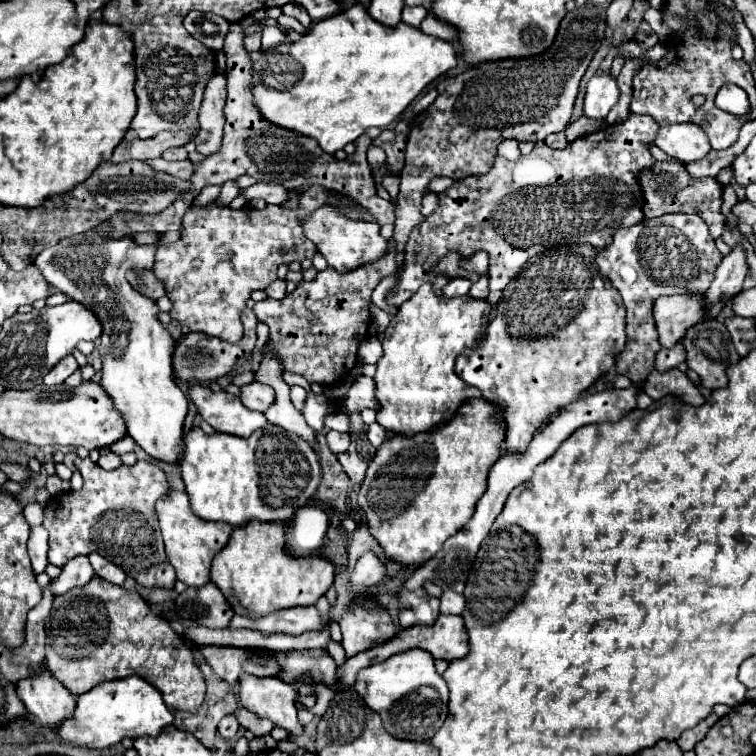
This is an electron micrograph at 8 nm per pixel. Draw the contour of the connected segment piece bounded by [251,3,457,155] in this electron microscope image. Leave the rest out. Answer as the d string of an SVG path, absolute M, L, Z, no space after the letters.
M353 5L351 9L317 21L309 33L305 33L295 43L281 43L269 51L263 51L261 59L253 65L251 87L253 105L259 115L283 129L295 131L305 137L313 137L319 147L333 155L347 143L353 143L369 127L385 129L391 125L399 113L439 75L457 65L457 55L451 43L433 39L431 35L421 35L405 23L401 27L381 27L363 5Z

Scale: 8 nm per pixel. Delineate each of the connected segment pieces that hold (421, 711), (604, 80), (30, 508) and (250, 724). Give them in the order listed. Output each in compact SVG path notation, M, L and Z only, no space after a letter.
M409 649L383 663L361 669L355 679L355 691L381 715L385 731L395 739L429 743L447 719L449 689L443 677L435 671L435 661L427 651Z
M595 73L587 83L585 93L585 117L603 119L609 109L619 101L617 79L611 73Z
M29 503L29 505L23 509L23 515L25 515L29 527L41 525L41 523L43 523L43 505L39 505L39 503Z
M245 709L235 711L235 715L237 715L237 721L239 721L249 733L253 733L255 737L267 735L267 733L271 733L271 729L275 727L269 719L261 719L261 717L253 715L251 711L245 711Z

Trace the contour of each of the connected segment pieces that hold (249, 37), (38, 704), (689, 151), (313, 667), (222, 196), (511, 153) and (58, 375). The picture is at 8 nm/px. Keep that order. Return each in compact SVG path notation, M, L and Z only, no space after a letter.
M247 31L243 45L245 45L245 51L249 51L249 53L261 51L261 31Z
M49 671L35 675L31 679L21 679L17 685L17 695L25 703L27 711L33 713L43 729L55 731L63 721L73 717L75 695L69 693Z
M693 123L665 125L657 131L653 143L659 149L663 149L669 157L681 159L683 163L703 159L705 153L711 151L709 141L705 139L705 133L701 131L701 127Z
M287 651L275 653L277 663L281 663L281 679L285 683L295 683L295 677L309 673L315 683L333 685L337 665L327 651Z
M229 181L221 187L221 193L219 193L219 205L229 205L235 197L239 195L239 187L235 181Z
M507 139L505 143L499 145L499 155L515 161L519 157L519 149L517 149L517 141L515 139Z
M67 355L43 377L43 383L45 385L61 385L75 371L77 371L77 361L73 359L73 355Z

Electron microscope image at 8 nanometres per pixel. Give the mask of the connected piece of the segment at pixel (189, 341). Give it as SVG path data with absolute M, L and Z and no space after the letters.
M245 309L241 315L243 327L245 327L245 335L241 341L237 343L227 343L227 341L219 341L217 337L207 337L201 333L189 333L183 335L177 341L175 353L173 353L173 367L175 367L175 377L187 383L209 383L209 381L217 381L221 377L225 377L237 363L243 363L251 357L251 351L255 349L255 327L257 327L257 317L251 309Z

